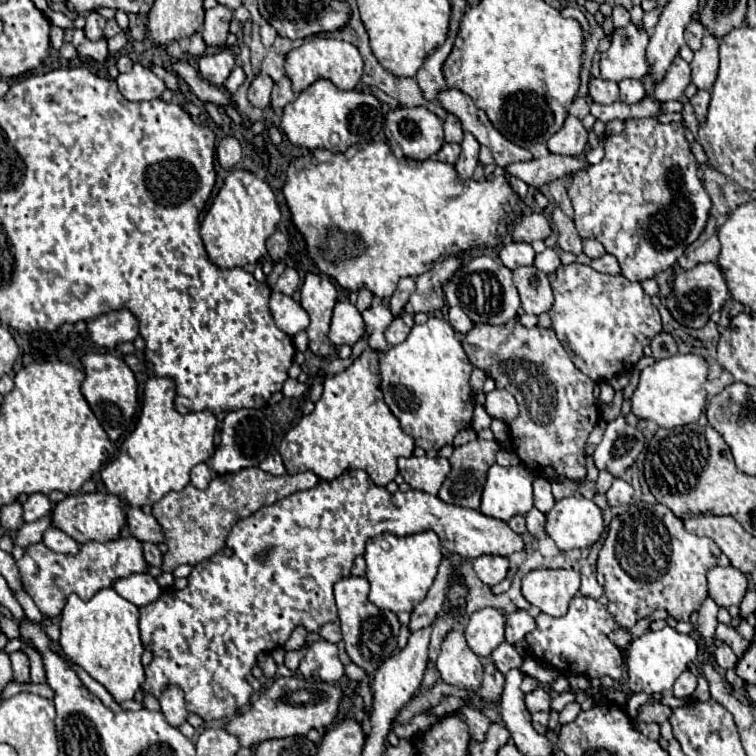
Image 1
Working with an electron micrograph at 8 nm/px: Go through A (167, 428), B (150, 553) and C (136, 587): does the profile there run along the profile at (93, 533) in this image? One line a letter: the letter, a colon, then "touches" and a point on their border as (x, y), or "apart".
A: touches (116, 494)
B: apart
C: apart

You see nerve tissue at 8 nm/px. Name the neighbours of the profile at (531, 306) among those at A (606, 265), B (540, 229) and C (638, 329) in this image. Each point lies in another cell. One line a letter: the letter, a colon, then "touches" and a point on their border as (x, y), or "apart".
A: apart
B: apart
C: touches (553, 297)

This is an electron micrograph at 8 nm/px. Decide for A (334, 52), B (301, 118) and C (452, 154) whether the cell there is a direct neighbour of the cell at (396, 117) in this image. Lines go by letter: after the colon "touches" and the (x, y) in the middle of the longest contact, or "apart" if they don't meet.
A: apart
B: touches (383, 124)
C: touches (438, 150)

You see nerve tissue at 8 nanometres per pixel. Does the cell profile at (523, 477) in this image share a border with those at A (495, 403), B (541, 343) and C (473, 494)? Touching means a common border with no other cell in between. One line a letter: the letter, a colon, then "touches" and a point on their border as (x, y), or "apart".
A: apart
B: touches (529, 469)
C: touches (483, 485)

